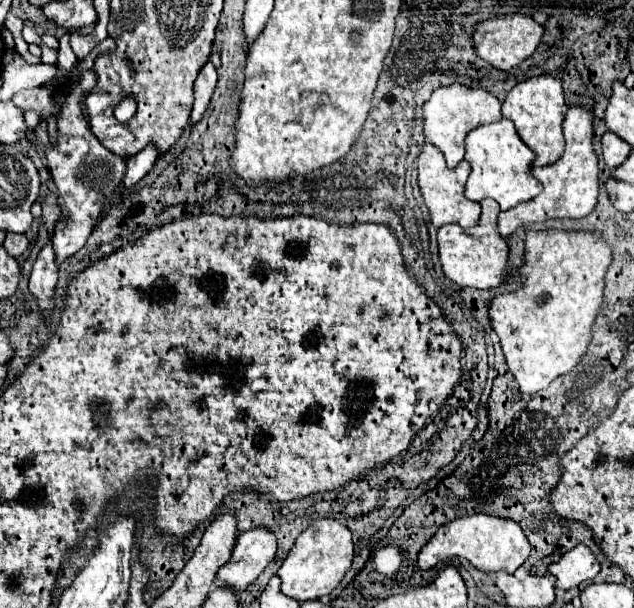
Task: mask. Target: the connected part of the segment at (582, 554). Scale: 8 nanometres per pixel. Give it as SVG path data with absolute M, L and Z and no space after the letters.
M576 546L574 550L562 554L558 562L550 564L548 572L556 576L556 588L570 590L584 580L596 578L596 574L600 572L600 564L586 546Z

